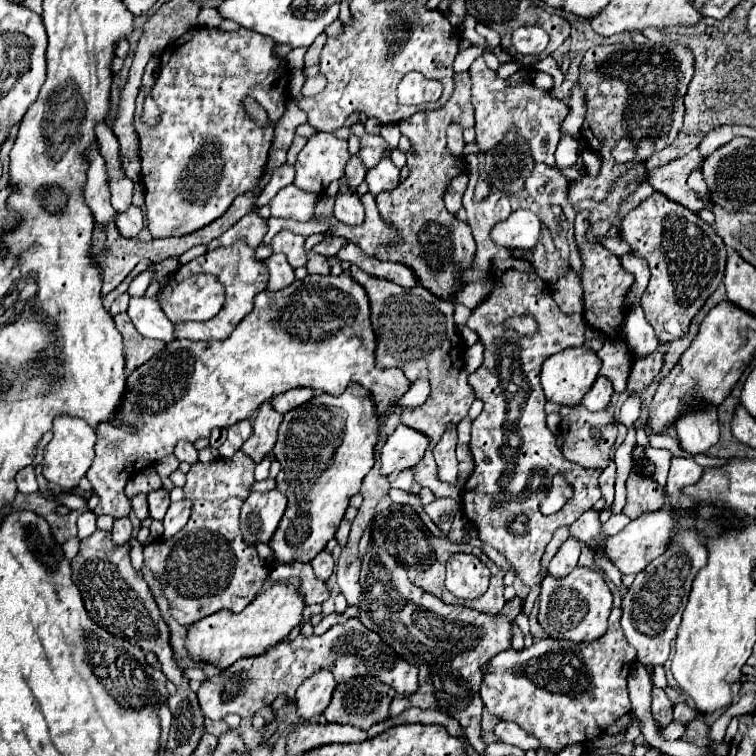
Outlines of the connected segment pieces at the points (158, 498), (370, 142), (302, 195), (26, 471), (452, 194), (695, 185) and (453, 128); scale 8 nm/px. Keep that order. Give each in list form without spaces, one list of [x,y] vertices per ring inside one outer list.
[[[159,488],[159,490],[149,492],[147,498],[149,498],[149,516],[153,520],[163,520],[165,512],[169,508],[169,502],[171,502],[169,500],[169,492],[165,492],[163,488]]]
[[[355,122],[355,124],[349,126],[349,128],[351,128],[351,132],[353,132],[353,134],[359,138],[359,142],[361,142],[359,154],[357,154],[359,160],[361,160],[367,168],[373,168],[373,166],[381,160],[381,156],[383,156],[383,152],[385,152],[385,142],[383,142],[383,138],[365,132],[365,126],[363,126],[361,122]]]
[[[293,184],[291,186],[285,186],[269,202],[271,216],[307,222],[313,216],[313,208],[315,208],[317,198],[319,198],[319,194],[311,194],[311,192],[299,190]]]
[[[32,465],[20,470],[15,477],[15,480],[18,490],[22,493],[30,494],[39,489]]]
[[[461,174],[461,176],[455,176],[455,178],[447,184],[443,200],[445,200],[445,206],[447,206],[447,210],[449,210],[451,214],[457,214],[457,210],[461,208],[461,196],[463,196],[463,192],[465,192],[465,188],[467,188],[467,182],[469,182],[467,174]]]
[[[699,166],[691,172],[691,176],[689,176],[689,186],[699,194],[699,198],[707,204],[707,208],[713,210],[713,204],[711,204],[711,198],[709,198],[709,190],[707,190],[707,184],[705,184],[705,180],[703,180],[703,174],[701,174],[701,168],[699,168]]]
[[[449,124],[447,148],[449,148],[449,152],[453,152],[453,156],[463,156],[465,140],[463,140],[463,128],[461,128],[461,124]]]

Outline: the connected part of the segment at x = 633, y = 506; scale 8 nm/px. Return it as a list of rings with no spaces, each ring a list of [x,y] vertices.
[[[635,446],[633,448],[633,472],[627,480],[627,504],[623,508],[623,514],[637,518],[643,512],[653,512],[663,506],[663,488],[653,480],[653,476],[645,476],[641,468],[647,464],[645,448]]]

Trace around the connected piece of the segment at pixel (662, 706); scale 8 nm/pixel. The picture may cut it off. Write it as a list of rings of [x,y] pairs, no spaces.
[[[655,688],[655,690],[653,690],[653,706],[651,706],[651,714],[653,714],[655,722],[657,722],[661,728],[665,728],[665,726],[673,720],[671,712],[673,712],[673,704],[671,704],[669,698],[665,696],[665,690]]]

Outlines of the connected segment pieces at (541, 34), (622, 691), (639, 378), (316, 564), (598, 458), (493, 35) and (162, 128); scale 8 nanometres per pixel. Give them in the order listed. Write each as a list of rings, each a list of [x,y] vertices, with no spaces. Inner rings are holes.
[[[525,26],[513,32],[513,48],[523,56],[539,56],[549,42],[549,36],[543,28]]]
[[[613,608],[607,632],[593,642],[575,644],[545,638],[531,648],[519,652],[511,648],[497,654],[483,678],[485,708],[493,716],[519,724],[527,734],[539,740],[541,748],[547,748],[553,754],[569,744],[591,740],[598,736],[597,730],[605,732],[607,726],[613,726],[631,710],[627,676],[635,663],[636,651],[627,644],[619,620],[621,608]],[[573,652],[581,654],[581,664],[577,664],[577,660],[573,662]],[[547,668],[553,670],[547,672]]]
[[[659,346],[653,354],[633,360],[631,376],[629,376],[629,382],[627,382],[629,392],[641,392],[645,386],[651,384],[651,380],[657,376],[657,372],[663,366],[663,352],[665,352],[665,348]]]
[[[319,552],[311,562],[309,562],[311,566],[313,566],[313,572],[315,572],[315,576],[319,578],[319,580],[329,580],[331,578],[331,574],[333,574],[333,568],[335,568],[335,562],[333,562],[333,558],[331,558],[331,554],[329,552]]]
[[[575,410],[571,412],[565,422],[569,422],[571,426],[561,426],[561,436],[563,436],[563,446],[561,452],[569,462],[581,464],[583,468],[597,468],[597,470],[605,470],[609,464],[609,450],[617,438],[617,424],[613,420],[613,416],[603,410],[603,412],[589,412],[589,410]]]
[[[477,22],[477,26],[475,26],[475,30],[487,40],[487,44],[489,46],[499,46],[499,34],[497,32],[493,32],[489,26],[485,26],[485,24],[481,24],[481,22]]]
[[[193,28],[179,38],[179,46],[169,46],[161,54],[159,76],[153,84],[153,100],[161,110],[157,126],[141,122],[143,94],[137,96],[135,128],[139,134],[141,176],[145,184],[145,212],[147,228],[153,238],[185,236],[219,218],[235,196],[253,190],[267,164],[267,154],[273,140],[273,128],[257,128],[247,118],[241,100],[253,96],[269,114],[271,124],[281,118],[287,102],[289,68],[287,62],[273,54],[273,40],[245,28],[235,32],[221,32],[217,28]]]

